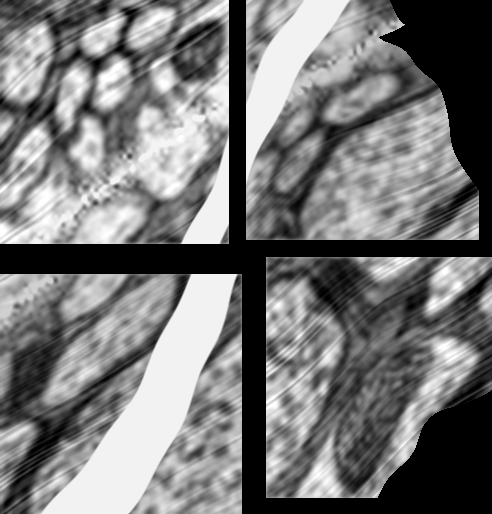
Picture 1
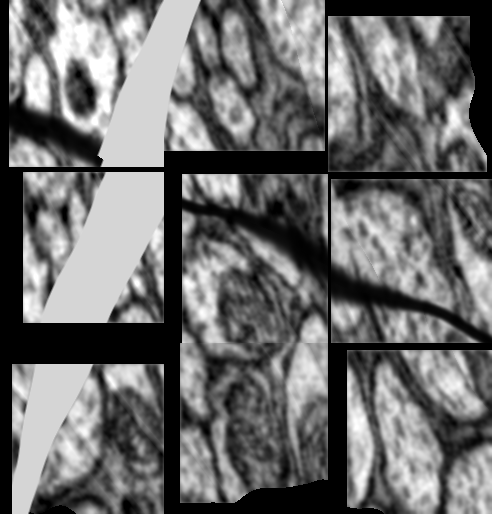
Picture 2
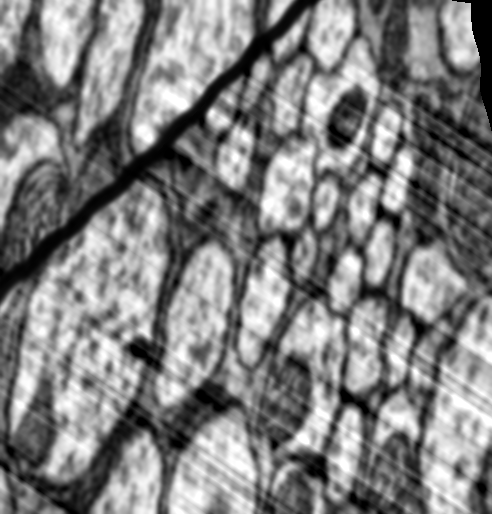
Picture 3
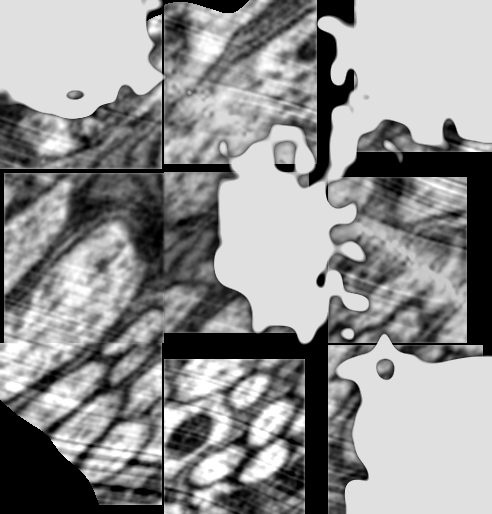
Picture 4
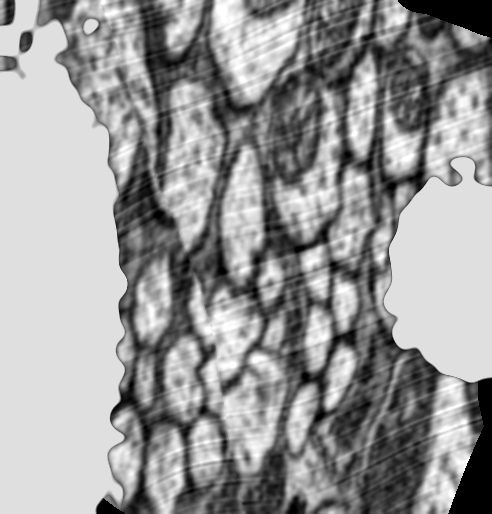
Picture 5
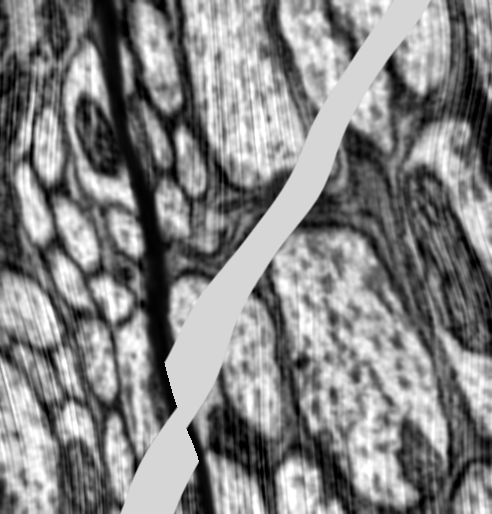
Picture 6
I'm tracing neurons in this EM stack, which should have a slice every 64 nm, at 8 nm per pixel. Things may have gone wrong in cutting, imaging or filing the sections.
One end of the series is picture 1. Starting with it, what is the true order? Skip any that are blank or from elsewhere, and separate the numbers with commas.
1, 6, 3, 4, 2, 5

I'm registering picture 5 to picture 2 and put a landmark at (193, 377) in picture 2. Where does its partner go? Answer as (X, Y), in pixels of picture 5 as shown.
(364, 79)

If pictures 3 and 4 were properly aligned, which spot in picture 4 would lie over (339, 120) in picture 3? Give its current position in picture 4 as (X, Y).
(189, 431)

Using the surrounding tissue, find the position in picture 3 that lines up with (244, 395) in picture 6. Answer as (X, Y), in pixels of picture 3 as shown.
(198, 373)

